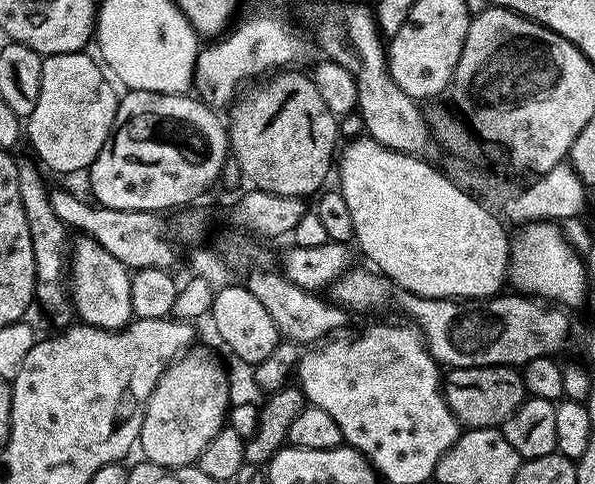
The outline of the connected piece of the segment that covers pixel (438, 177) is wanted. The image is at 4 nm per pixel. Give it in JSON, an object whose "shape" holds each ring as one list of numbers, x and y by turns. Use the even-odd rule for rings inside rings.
{"shape":[[370,137,362,138,353,140,344,151,342,148,341,154,338,156,337,175,339,171,339,183,337,183,337,189,345,197,345,201,349,205,349,213,353,217,354,246,356,248,359,246,363,250,364,257,372,263,368,264,378,274,382,275,384,279,394,284,399,291,408,291,426,299,490,299,500,294,509,279,509,262,512,245,509,235,507,239,506,229,508,230,508,228,501,222,500,216,496,212,495,216,489,208,482,207,479,204,482,202,476,196,472,195,469,191,461,190,440,168,438,171,433,164,426,163,428,161,426,158,394,151]]}

